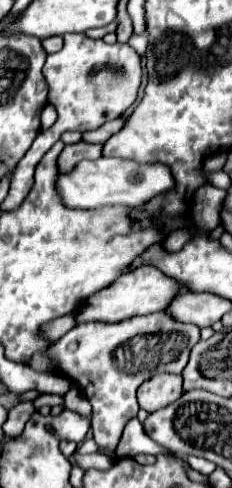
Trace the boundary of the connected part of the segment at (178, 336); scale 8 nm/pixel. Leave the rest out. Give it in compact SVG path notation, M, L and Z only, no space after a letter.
M158 311L118 323L76 325L46 351L34 353L32 363L28 365L34 371L58 371L78 385L80 393L92 405L92 433L100 449L98 453L110 457L120 441L126 421L136 417L140 409L136 389L142 385L142 381L160 371L182 373L190 349L198 341L200 329L196 325L172 321L166 311Z

